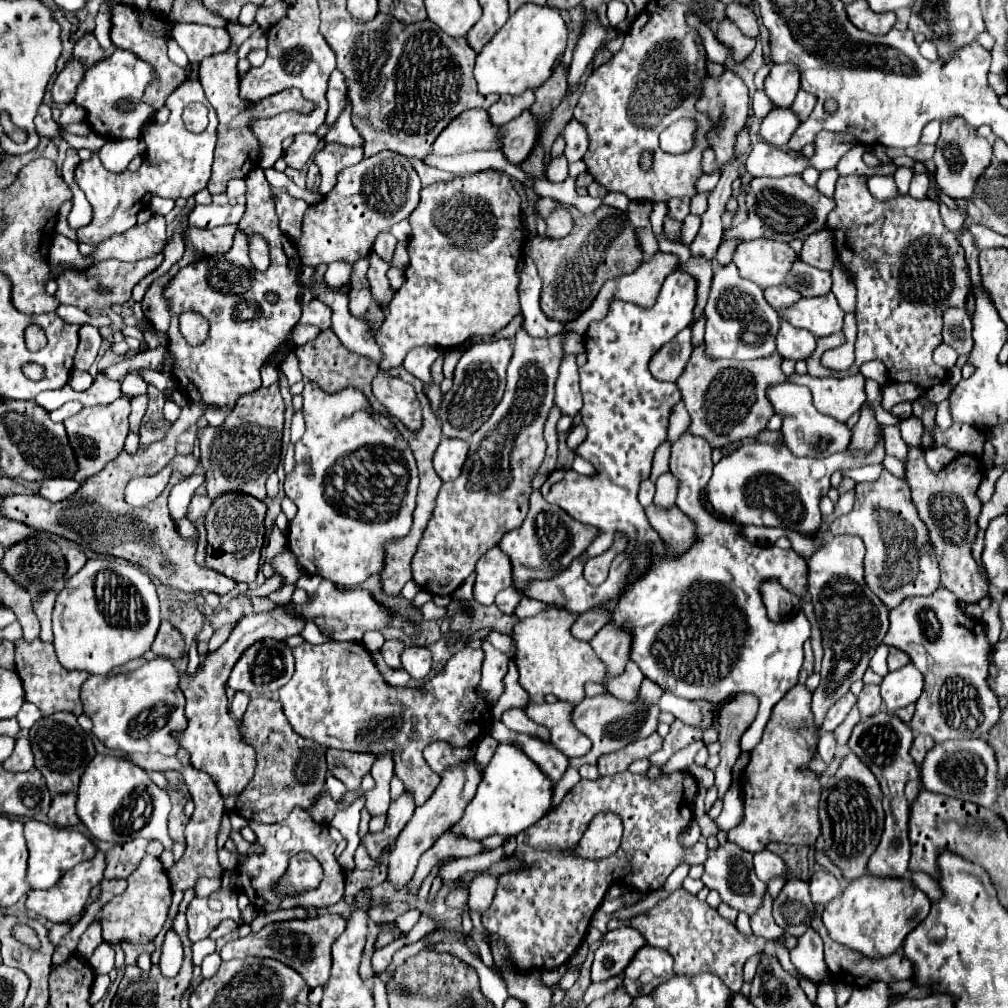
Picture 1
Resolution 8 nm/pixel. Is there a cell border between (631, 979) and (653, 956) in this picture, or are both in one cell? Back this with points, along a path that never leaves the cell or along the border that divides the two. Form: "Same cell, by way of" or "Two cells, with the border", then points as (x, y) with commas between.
Same cell, by way of (644, 965), (656, 961)

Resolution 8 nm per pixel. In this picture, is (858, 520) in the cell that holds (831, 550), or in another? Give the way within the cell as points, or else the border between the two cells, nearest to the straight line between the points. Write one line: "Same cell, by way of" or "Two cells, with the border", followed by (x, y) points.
Two cells, with the border (830, 536), (833, 537), (855, 535), (856, 537), (860, 537), (860, 539), (864, 542), (864, 579), (866, 585), (868, 585), (870, 589)

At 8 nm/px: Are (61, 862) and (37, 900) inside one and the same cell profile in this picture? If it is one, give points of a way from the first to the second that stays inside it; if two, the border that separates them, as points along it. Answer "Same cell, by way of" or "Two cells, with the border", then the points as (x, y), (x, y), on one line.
Two cells, with the border (31, 890), (51, 889), (64, 876), (64, 873), (72, 870), (82, 861), (92, 860), (92, 857), (95, 857), (99, 849)

